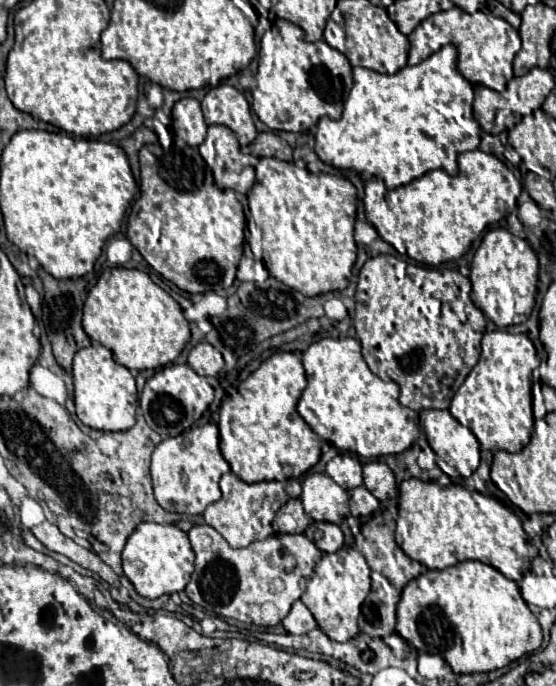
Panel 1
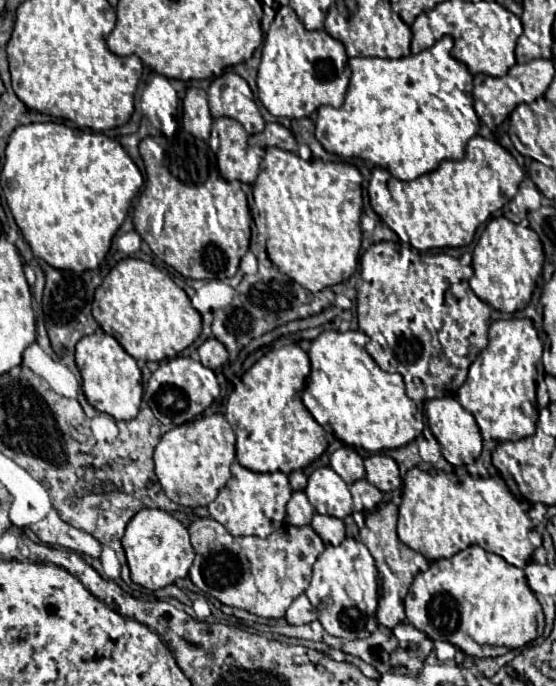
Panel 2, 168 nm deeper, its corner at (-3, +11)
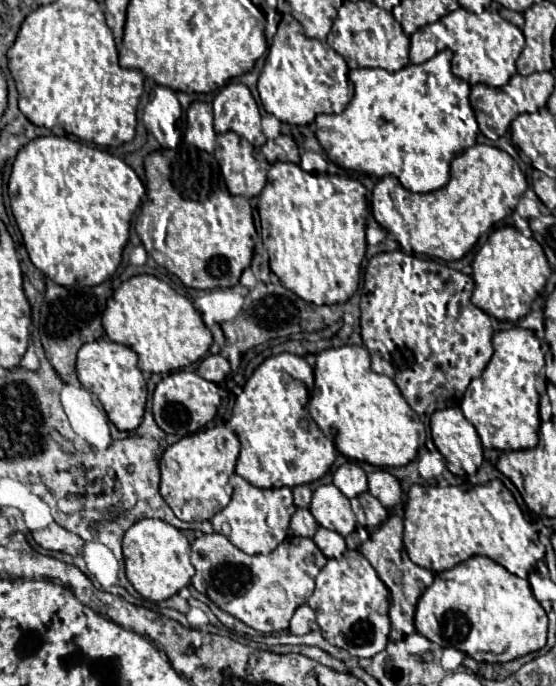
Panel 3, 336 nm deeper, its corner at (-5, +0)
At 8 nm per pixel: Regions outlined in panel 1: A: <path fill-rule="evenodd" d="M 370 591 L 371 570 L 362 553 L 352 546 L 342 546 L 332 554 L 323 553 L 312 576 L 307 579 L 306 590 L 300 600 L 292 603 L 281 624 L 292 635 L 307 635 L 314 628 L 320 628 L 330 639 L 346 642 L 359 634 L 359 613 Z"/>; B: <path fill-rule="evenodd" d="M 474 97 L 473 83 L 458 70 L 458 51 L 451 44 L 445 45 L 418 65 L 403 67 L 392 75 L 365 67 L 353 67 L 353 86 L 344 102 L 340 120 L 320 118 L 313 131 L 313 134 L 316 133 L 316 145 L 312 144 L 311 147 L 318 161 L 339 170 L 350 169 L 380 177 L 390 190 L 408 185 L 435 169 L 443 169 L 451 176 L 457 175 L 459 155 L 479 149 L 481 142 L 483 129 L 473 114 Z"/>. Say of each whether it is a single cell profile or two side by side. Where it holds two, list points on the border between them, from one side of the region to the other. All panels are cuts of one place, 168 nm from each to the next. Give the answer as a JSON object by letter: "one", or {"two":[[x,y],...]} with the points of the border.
{"A":{"two":[[301,600],[310,611],[318,627]]},"B":"one"}

